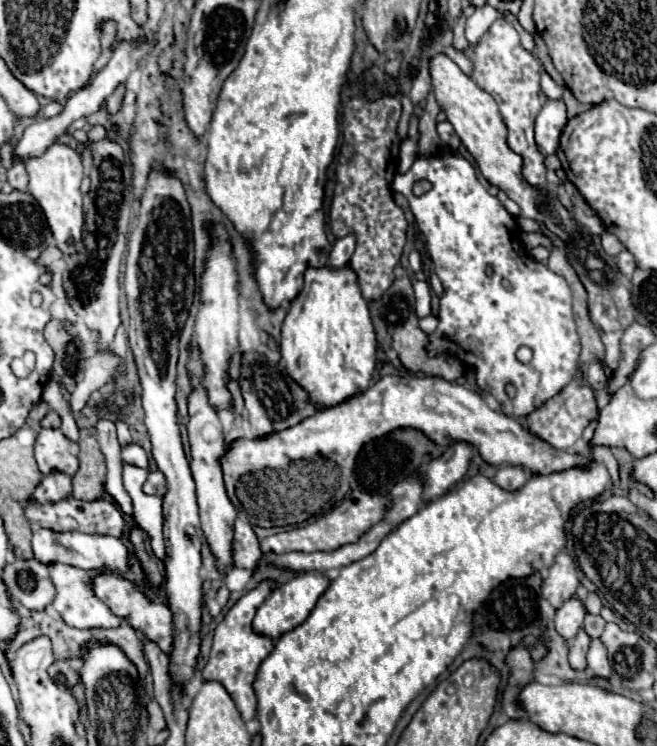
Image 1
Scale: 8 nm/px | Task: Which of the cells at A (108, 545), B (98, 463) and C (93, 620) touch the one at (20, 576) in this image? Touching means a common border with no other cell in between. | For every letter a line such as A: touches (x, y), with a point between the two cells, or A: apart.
A: touches (40, 562)
B: apart
C: touches (53, 584)

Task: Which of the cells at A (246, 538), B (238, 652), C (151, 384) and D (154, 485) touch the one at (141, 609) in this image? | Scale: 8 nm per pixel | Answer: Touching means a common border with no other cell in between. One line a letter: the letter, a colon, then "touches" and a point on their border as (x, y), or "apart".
A: apart
B: apart
C: touches (174, 629)
D: apart

